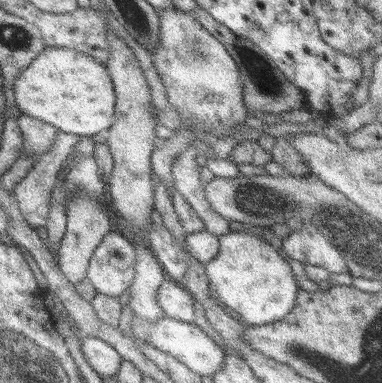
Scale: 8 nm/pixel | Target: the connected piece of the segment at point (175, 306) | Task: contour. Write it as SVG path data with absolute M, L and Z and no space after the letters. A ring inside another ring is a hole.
M165 280L155 292L157 307L165 316L180 322L193 322L193 301L190 294L177 283Z

